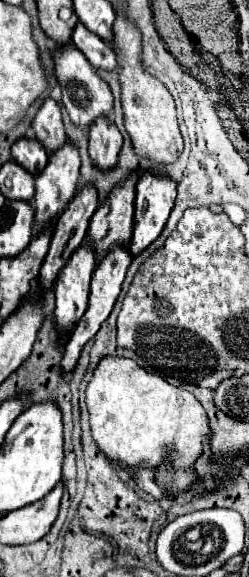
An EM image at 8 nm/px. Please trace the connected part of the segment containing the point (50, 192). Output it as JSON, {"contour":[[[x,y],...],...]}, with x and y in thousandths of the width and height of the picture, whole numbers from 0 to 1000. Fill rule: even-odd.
{"contour":[[[265,243],[249,256],[201,263],[185,291],[145,305],[145,336],[137,336],[137,364],[145,364],[145,388],[137,388],[137,406],[169,402],[201,385],[225,385],[225,378],[249,371],[265,354],[289,347],[305,336],[305,319],[321,305],[321,267],[305,250],[289,243]]]}

